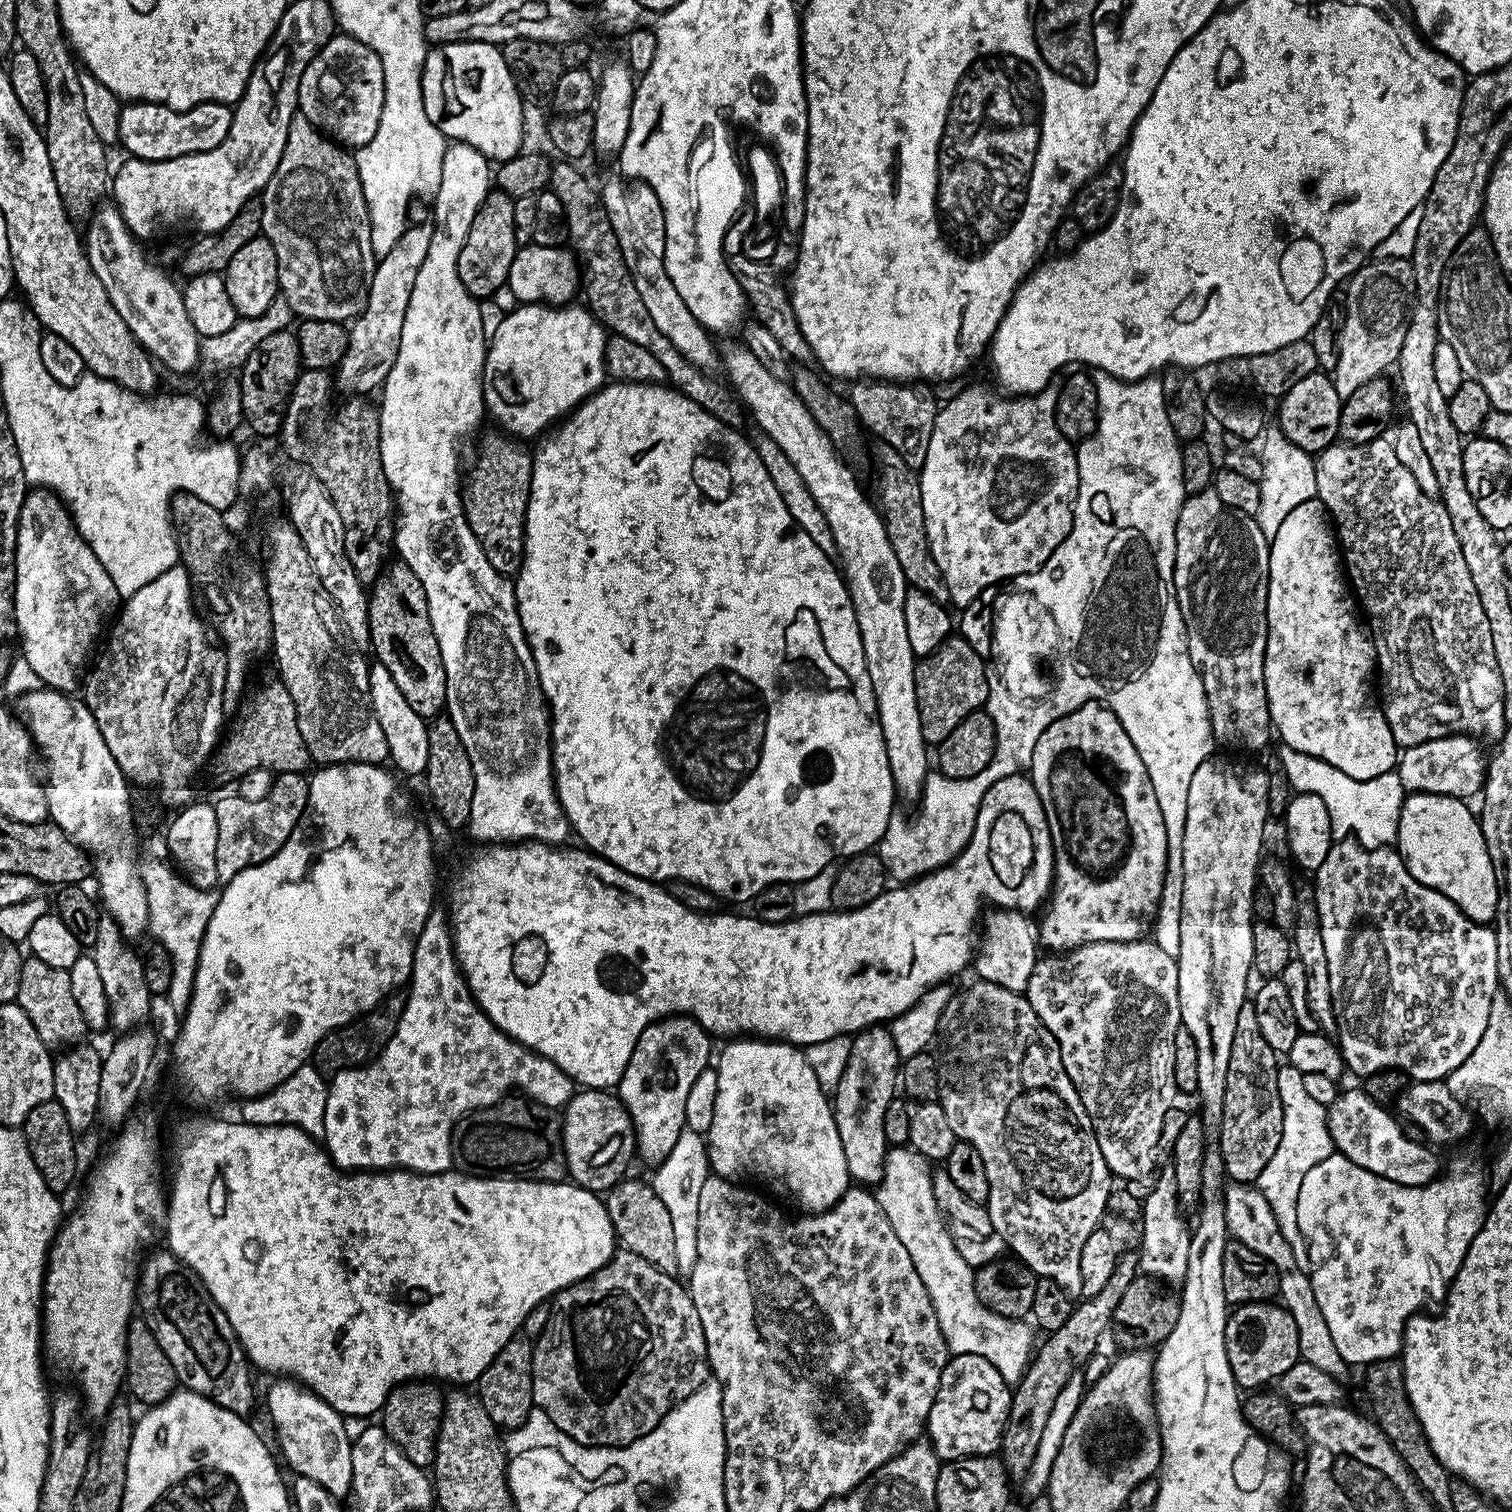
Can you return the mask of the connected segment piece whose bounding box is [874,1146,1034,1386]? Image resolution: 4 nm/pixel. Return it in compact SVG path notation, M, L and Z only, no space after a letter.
M904 1146L893 1147L884 1156L884 1172L880 1183L875 1185L874 1195L886 1218L890 1218L894 1234L898 1234L902 1246L906 1246L906 1254L910 1254L910 1262L914 1262L922 1286L926 1286L926 1292L930 1294L949 1353L952 1356L978 1354L978 1358L986 1358L986 1362L1002 1374L1006 1383L1015 1386L1034 1356L1033 1325L1027 1319L1007 1320L982 1306L974 1290L976 1273L966 1258L958 1254L958 1246L954 1246L944 1216L938 1210L938 1202L934 1202L932 1173L925 1156Z

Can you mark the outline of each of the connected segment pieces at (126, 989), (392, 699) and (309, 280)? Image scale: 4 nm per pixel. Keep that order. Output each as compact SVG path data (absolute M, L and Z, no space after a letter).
M111 916L100 917L98 926L98 942L90 950L94 966L98 966L98 974L102 978L102 986L106 989L108 1003L108 1018L111 1027L117 1028L117 1033L127 1034L133 1028L139 1028L145 1023L148 1011L152 1008L154 997L146 986L144 977L144 961L131 948L129 941L120 933L120 927Z
M378 662L373 663L368 670L368 697L374 714L378 718L378 726L382 726L382 734L386 734L388 760L391 767L397 773L405 772L408 776L423 777L426 770L426 758L430 758L428 724L425 717L414 714L414 709L406 702L402 690L398 690L390 670L386 670L386 666Z
M297 114L290 122L286 150L282 150L278 170L274 170L258 203L262 210L260 231L274 250L282 300L300 315L301 321L355 320L368 301L378 259L372 253L370 214L362 194L355 155L319 132L306 117Z

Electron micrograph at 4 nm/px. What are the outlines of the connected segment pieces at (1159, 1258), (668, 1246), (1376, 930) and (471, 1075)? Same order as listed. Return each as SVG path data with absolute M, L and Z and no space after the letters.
M1164 1166L1159 1169L1158 1175L1153 1179L1153 1188L1150 1190L1150 1196L1142 1201L1139 1208L1139 1271L1145 1276L1155 1276L1157 1280L1163 1282L1165 1285L1179 1285L1186 1278L1186 1262L1190 1262L1192 1233L1190 1231L1189 1221L1188 1224L1184 1221L1185 1213L1182 1211L1178 1198L1176 1197L1174 1170L1171 1166Z
M625 1178L606 1193L608 1217L616 1232L617 1241L627 1251L638 1254L638 1258L646 1258L658 1270L667 1276L676 1276L680 1272L678 1257L674 1247L674 1225L670 1223L670 1214L662 1198L653 1190L651 1183Z
M1351 838L1335 841L1329 847L1322 866L1315 868L1314 876L1316 876L1316 884L1314 883L1316 910L1322 928L1322 942L1326 945L1326 963L1330 969L1330 994L1336 1015L1338 1047L1341 1056L1344 1057L1345 1069L1356 1076L1372 1076L1375 1072L1386 1071L1387 1068L1401 1068L1412 1080L1444 1080L1470 1057L1486 1031L1491 1002L1498 995L1500 988L1498 942L1495 931L1487 924L1475 924L1457 904L1450 902L1450 898L1415 880L1408 867L1404 865L1404 857L1392 846L1363 848Z
M440 906L433 907L422 934L416 937L412 978L406 992L404 1012L400 1015L394 1038L390 1038L390 1042L381 1050L379 1056L370 1063L359 1068L348 1068L331 1077L326 1098L326 1122L322 1140L326 1145L328 1155L332 1158L332 1163L341 1170L403 1170L405 1172L425 1172L426 1174L446 1172L453 1167L452 1131L457 1122L469 1112L477 1112L479 1108L496 1104L513 1090L519 1090L529 1100L536 1100L544 1107L553 1110L563 1109L574 1095L574 1081L565 1072L558 1070L558 1066L547 1060L545 1056L531 1052L529 1048L524 1048L518 1041L512 1040L502 1030L498 1030L494 1026L494 1022L490 1022L488 1015L476 1005L476 999L472 997L472 992L468 989L467 982L464 981L464 975L460 972L460 965L456 963L456 950L452 946L452 933L449 924L450 920L445 909L443 912Z

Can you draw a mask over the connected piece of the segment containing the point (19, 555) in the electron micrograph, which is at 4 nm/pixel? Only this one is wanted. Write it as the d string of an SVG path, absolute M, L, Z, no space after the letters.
M46 488L29 491L20 511L20 521L16 527L16 593L14 594L14 614L16 632L20 636L22 658L30 662L30 670L38 674L41 685L65 694L75 693L82 680L80 667L87 665L88 651L92 643L101 636L110 617L117 611L122 597L114 586L110 574L98 562L94 550L81 538L72 513L55 492Z

